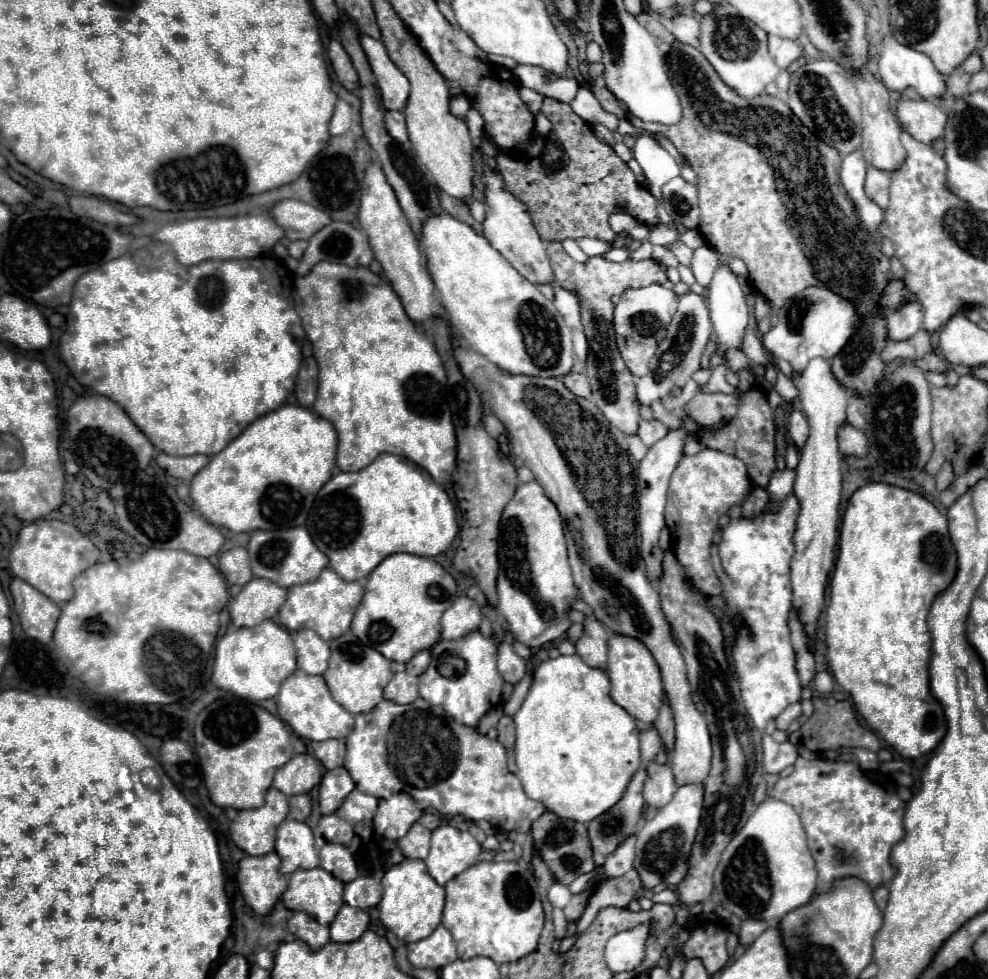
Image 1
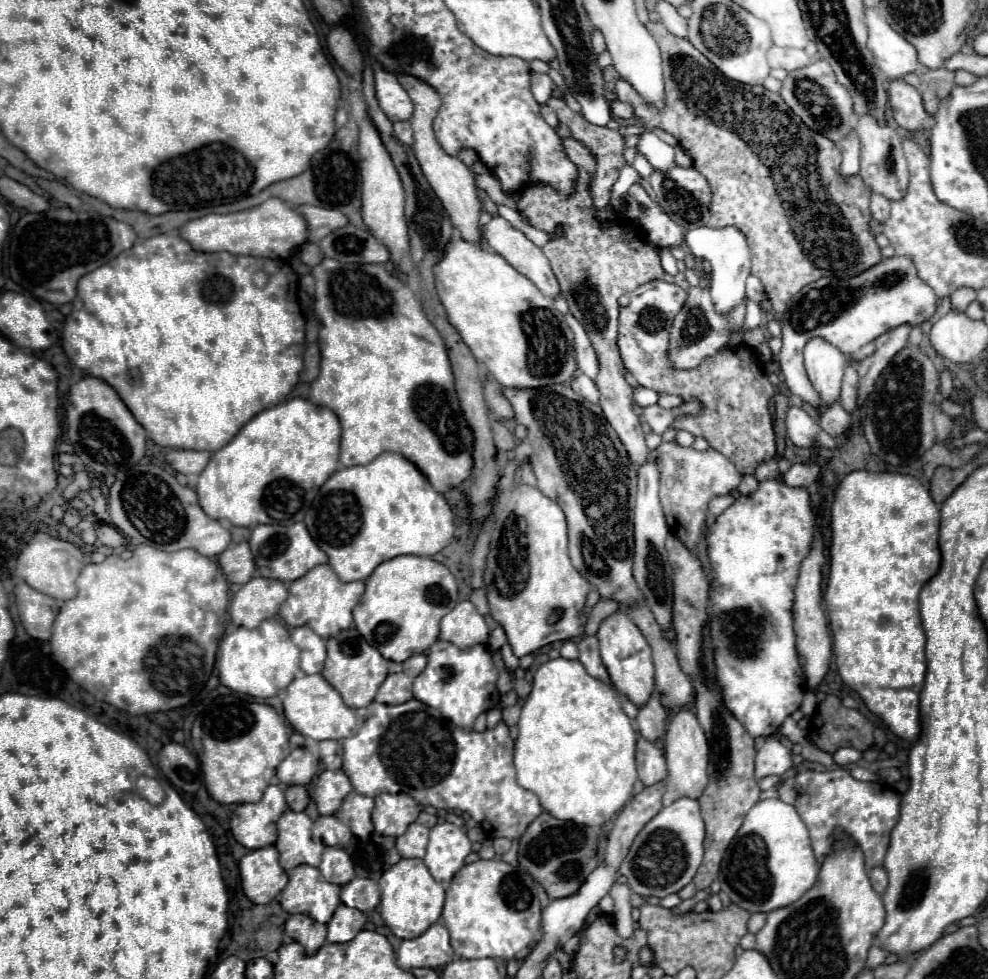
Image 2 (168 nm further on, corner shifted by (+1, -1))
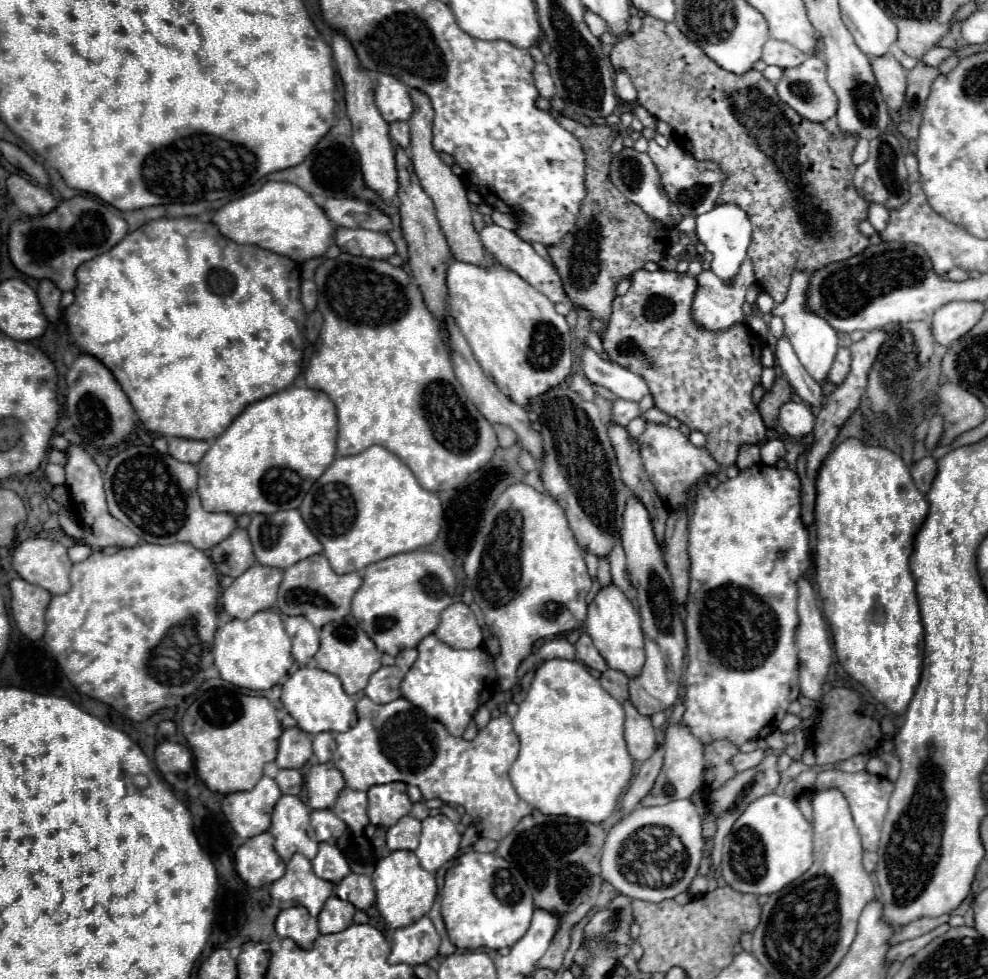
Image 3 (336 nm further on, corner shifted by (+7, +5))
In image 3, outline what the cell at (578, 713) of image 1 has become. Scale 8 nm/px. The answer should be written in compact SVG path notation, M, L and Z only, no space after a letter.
M552 659L538 667L530 689L518 707L512 725L520 739L520 753L510 767L510 779L520 799L544 815L568 815L590 823L602 823L612 817L634 771L634 761L624 743L622 705L602 689L600 681L594 679L580 661Z

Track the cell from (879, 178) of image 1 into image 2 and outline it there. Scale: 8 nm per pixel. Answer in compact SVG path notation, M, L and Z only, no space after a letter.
M870 193L870 211L872 211L872 217L882 223L890 215L890 201L886 201L886 197L878 193Z

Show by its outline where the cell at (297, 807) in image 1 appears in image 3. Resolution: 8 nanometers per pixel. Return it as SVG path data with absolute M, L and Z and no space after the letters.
M280 769L274 779L276 779L282 793L298 795L302 789L302 775L298 769Z

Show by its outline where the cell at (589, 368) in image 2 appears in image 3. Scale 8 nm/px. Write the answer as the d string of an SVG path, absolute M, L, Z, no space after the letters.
M584 345L584 373L592 383L610 389L616 397L638 403L644 395L648 395L648 385L640 375L604 361L588 345Z

